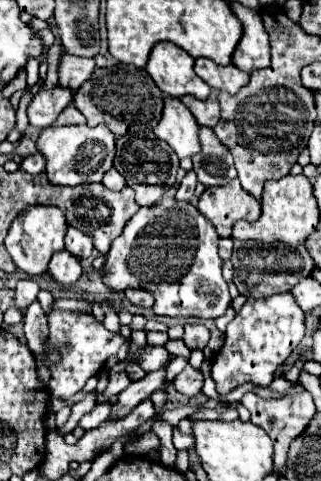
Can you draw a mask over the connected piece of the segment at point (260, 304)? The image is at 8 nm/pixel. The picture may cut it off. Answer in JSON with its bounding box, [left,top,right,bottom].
[213,295,305,395]

